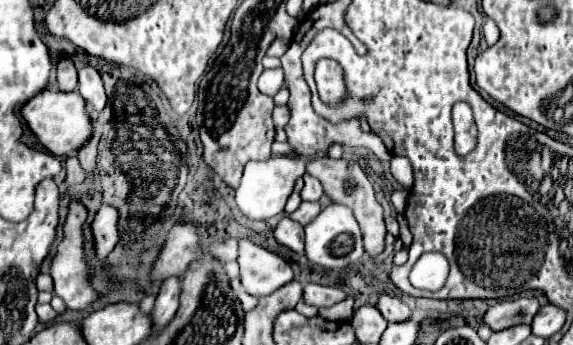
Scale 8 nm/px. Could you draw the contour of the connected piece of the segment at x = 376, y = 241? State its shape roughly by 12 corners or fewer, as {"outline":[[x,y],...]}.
{"outline":[[329,156],[307,164],[335,204],[353,210],[369,258],[385,250],[385,216],[365,170]]}

